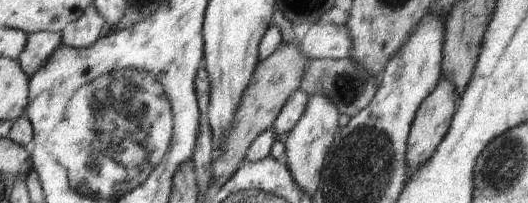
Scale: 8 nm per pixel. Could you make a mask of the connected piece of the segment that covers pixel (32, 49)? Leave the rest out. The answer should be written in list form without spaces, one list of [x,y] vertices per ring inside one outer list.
[[[32,32],[27,35],[25,50],[17,57],[28,77],[63,43],[61,32]]]

